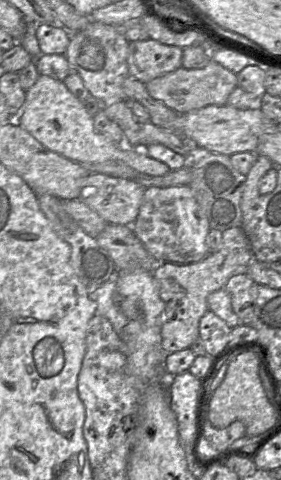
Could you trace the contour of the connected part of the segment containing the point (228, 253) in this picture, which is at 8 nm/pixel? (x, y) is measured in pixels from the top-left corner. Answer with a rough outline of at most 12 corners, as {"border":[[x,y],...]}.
{"border":[[244,230],[222,232],[220,249],[153,271],[165,303],[166,353],[191,347],[208,295],[246,273]]}

